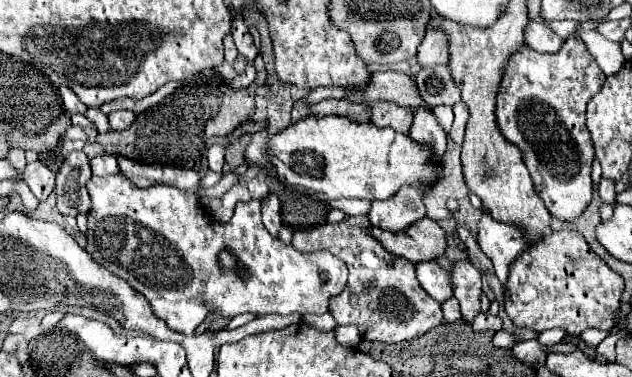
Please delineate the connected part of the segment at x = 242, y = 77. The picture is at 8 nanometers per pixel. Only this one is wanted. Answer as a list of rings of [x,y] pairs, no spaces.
[[[247,64],[247,70],[245,70],[243,74],[239,74],[239,76],[235,78],[235,80],[227,82],[227,86],[229,86],[229,88],[233,88],[233,90],[241,90],[241,88],[249,88],[249,86],[253,86],[253,80],[255,80],[255,76],[257,76],[255,68],[253,68],[251,64]]]

